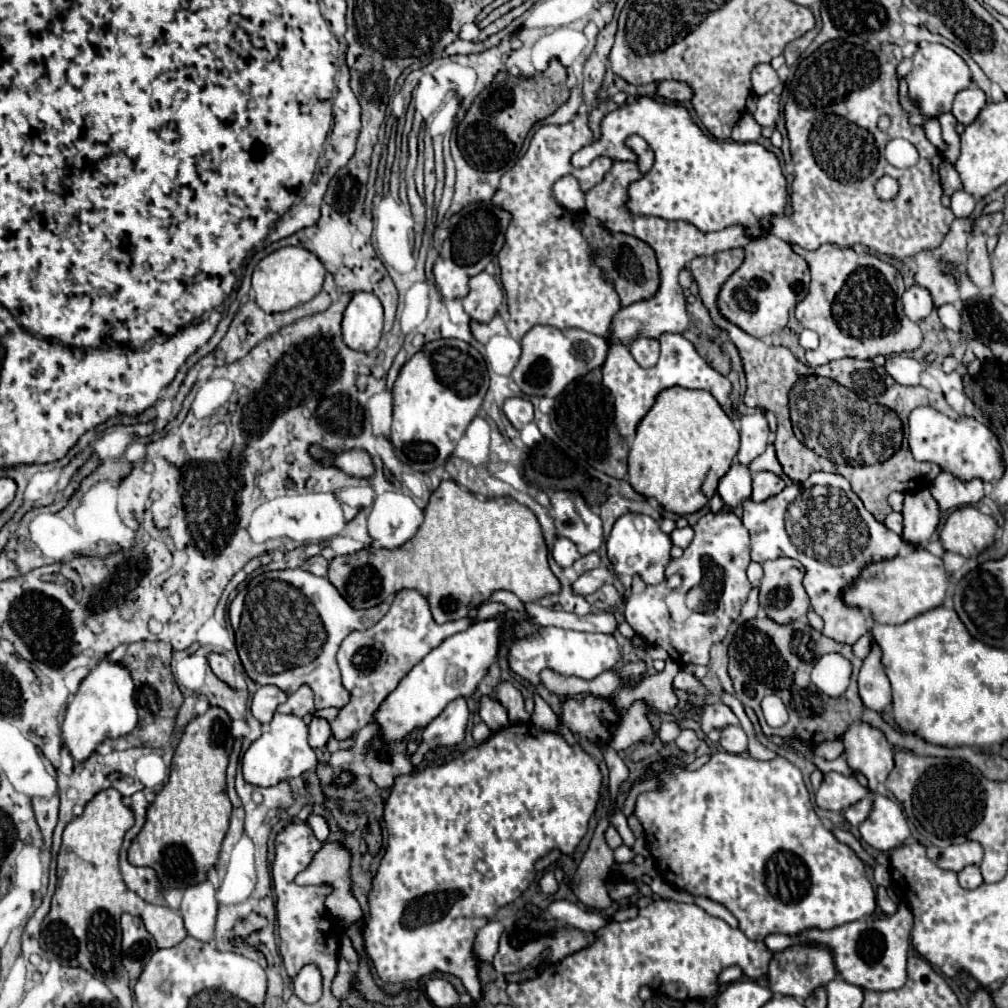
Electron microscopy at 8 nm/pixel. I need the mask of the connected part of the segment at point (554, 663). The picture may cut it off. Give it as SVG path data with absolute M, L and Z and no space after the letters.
M541 628L541 632L535 638L521 638L515 640L509 648L509 666L515 674L529 680L531 684L539 684L539 672L549 668L557 674L565 676L577 676L583 680L593 680L605 670L611 670L617 664L619 658L619 646L611 634L601 632L577 632L577 630L565 630L565 628Z

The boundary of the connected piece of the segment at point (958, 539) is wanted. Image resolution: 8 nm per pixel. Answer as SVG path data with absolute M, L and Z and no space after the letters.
M961 506L953 514L949 514L939 540L945 550L969 558L977 550L991 544L995 532L997 522L993 520L993 516L979 512L975 506Z

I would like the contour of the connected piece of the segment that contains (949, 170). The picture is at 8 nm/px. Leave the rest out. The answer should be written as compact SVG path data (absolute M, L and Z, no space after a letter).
M943 161L939 167L939 175L943 192L946 196L950 197L955 191L963 190L958 172L947 161Z

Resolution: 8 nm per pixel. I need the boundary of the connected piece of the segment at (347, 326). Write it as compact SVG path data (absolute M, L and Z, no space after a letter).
M355 292L343 316L343 340L353 350L371 352L383 330L383 304L371 292Z

